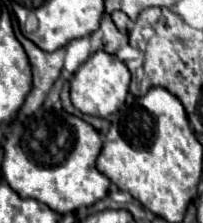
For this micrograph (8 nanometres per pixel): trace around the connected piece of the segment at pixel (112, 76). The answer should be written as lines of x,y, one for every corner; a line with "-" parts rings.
97,50
95,54
91,54
91,58
85,64
79,66
79,70
73,76
71,102
83,114
105,118
107,114
113,114
123,106
127,92
129,92
129,80
131,80
131,76
129,76
125,62
121,62
113,54

